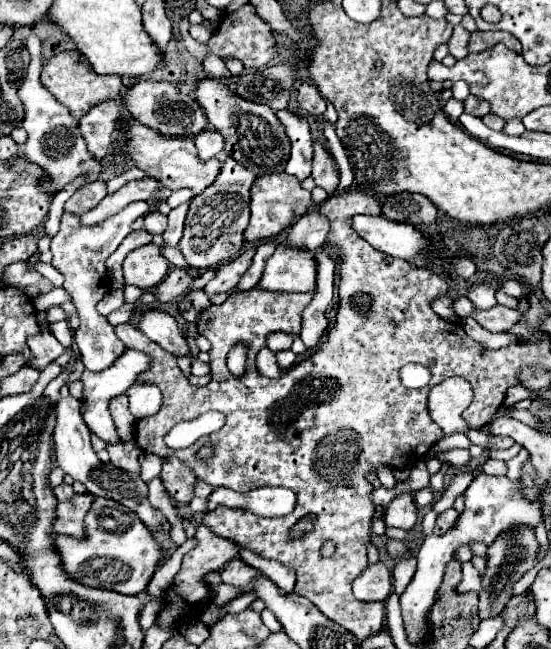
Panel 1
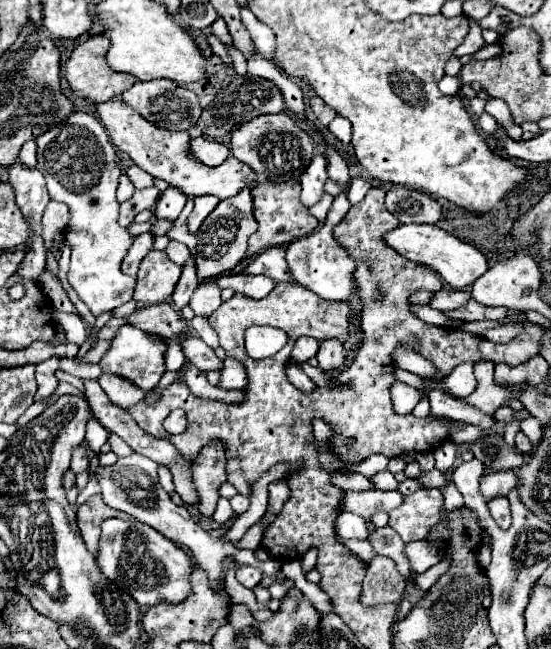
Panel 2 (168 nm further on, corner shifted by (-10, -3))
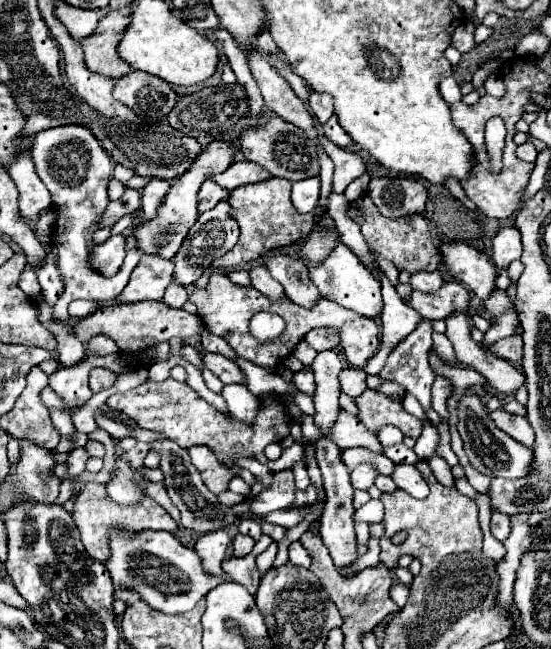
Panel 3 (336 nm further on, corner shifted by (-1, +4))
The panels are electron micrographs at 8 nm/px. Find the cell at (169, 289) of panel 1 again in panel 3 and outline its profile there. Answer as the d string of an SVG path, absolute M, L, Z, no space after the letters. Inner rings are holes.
M143 300L143 302L133 302L133 304L115 304L115 306L99 308L95 314L81 318L73 332L75 332L75 338L81 340L83 344L89 342L97 334L105 334L117 342L121 352L137 354L137 352L149 352L149 344L153 342L169 342L171 338L185 340L195 334L201 334L201 328L199 328L195 314L171 308L165 302Z

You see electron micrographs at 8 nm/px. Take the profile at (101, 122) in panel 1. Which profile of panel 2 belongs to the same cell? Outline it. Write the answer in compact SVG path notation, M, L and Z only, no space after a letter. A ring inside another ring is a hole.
M154 79L154 81L138 81L134 83L128 91L122 93L122 101L126 105L130 105L134 111L138 111L146 121L162 127L162 129L170 129L170 131L180 131L180 129L190 129L196 125L202 107L198 103L196 93L180 87L174 81L168 79Z

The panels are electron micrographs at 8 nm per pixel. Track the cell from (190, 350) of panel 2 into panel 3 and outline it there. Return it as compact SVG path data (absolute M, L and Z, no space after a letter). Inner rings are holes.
M201 350L201 362L203 362L203 368L211 370L215 376L221 378L223 384L231 384L231 382L245 382L243 380L243 374L241 370L237 368L237 364L229 358L225 358L223 354L213 354L213 352L207 352L207 350Z

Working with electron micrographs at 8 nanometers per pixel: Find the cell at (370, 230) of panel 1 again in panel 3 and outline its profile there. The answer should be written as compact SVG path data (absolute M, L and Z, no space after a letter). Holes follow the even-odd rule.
M443 242L439 252L447 274L465 284L479 298L485 300L497 288L493 264L483 252L467 246L465 242Z

